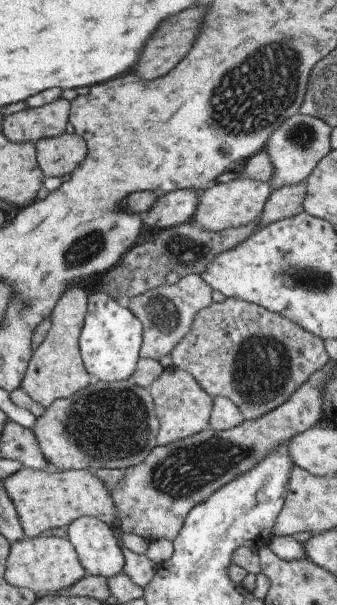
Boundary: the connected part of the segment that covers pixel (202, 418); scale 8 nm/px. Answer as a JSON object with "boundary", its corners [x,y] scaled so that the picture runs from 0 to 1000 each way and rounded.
{"boundary":[[[522,607],[490,608],[472,623],[436,641],[454,661],[454,678],[472,694],[466,711],[469,737],[504,734],[620,707],[629,658],[608,650],[579,628],[552,615]]]}

